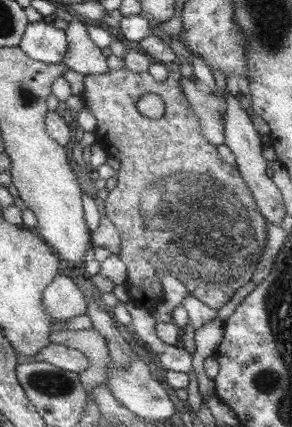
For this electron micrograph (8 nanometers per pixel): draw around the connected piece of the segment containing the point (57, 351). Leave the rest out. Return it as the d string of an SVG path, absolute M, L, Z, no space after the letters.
M52 344L50 347L42 350L42 353L36 357L24 357L20 355L20 358L22 358L22 361L27 362L50 362L64 368L64 370L78 373L86 372L90 369L90 357L66 345L59 346L58 344Z

